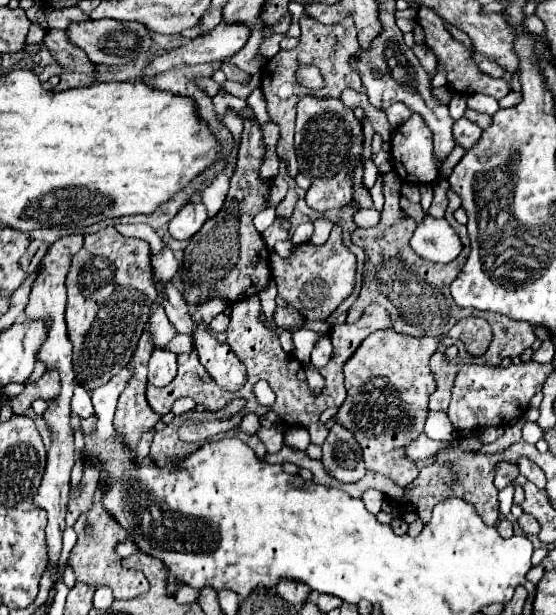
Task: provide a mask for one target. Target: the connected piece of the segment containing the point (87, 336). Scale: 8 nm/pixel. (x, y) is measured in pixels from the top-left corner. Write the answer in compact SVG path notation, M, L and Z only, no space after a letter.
M114 227L86 235L84 247L74 255L66 277L66 327L72 343L74 381L88 391L106 385L130 363L158 295L150 269L148 243L124 237Z

